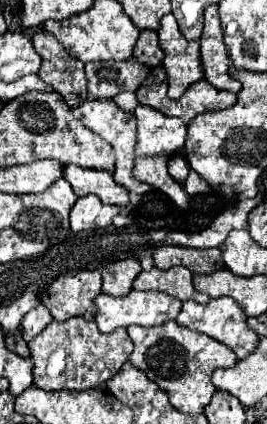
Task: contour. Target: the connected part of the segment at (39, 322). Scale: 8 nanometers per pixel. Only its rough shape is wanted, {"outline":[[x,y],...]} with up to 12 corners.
{"outline":[[43,304],[29,310],[21,322],[27,340],[37,336],[51,320]]}

